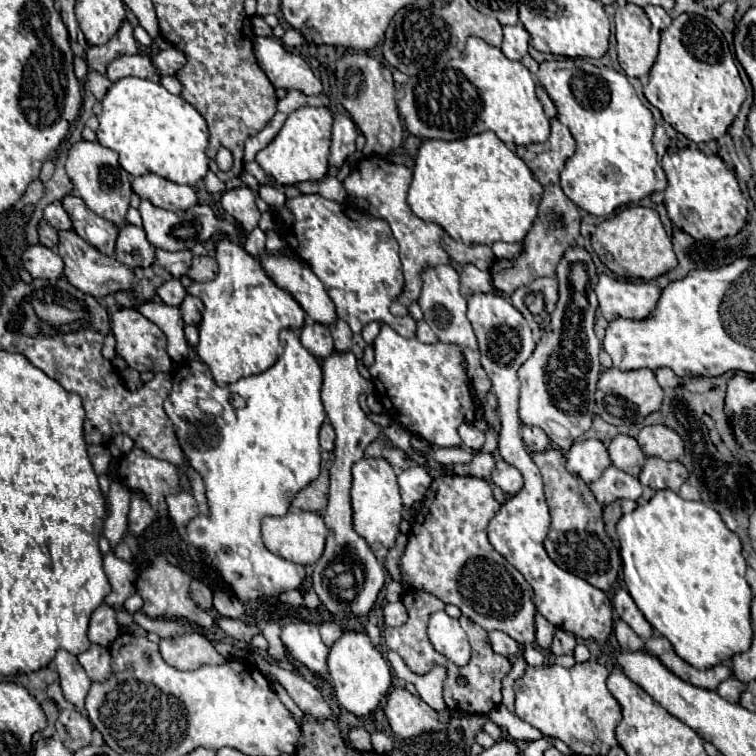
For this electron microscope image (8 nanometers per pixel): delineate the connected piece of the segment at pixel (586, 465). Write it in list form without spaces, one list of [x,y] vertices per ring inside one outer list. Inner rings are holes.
[[[594,438],[574,442],[566,458],[568,458],[568,464],[566,464],[568,472],[578,474],[586,484],[598,480],[602,472],[612,464],[604,442]]]

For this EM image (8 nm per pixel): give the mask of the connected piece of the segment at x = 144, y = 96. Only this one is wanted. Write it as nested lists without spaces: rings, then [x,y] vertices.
[[[122,78],[114,82],[104,96],[102,112],[98,114],[98,142],[114,152],[120,154],[122,168],[132,176],[142,174],[158,174],[166,180],[172,180],[176,184],[194,186],[198,180],[202,180],[208,172],[208,160],[206,160],[206,148],[208,148],[208,126],[204,118],[198,114],[194,106],[190,106],[184,98],[170,94],[160,82],[142,80],[142,78]]]

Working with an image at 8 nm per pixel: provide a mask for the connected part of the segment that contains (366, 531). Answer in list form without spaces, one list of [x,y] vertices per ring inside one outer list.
[[[362,458],[352,468],[352,526],[368,542],[368,546],[378,552],[392,548],[398,536],[398,526],[402,520],[402,498],[392,466],[384,458]]]

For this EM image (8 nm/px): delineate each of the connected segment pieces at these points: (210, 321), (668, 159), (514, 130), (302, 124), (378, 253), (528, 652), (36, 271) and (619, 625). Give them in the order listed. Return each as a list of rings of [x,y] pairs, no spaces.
[[[224,238],[216,246],[218,274],[210,282],[194,282],[188,294],[204,302],[200,322],[198,356],[208,364],[218,386],[228,386],[240,376],[266,372],[282,354],[278,334],[284,328],[300,330],[306,322],[306,312],[290,292],[274,284],[260,262],[236,242]]]
[[[668,150],[662,158],[662,170],[668,176],[664,206],[670,220],[696,240],[718,240],[738,234],[746,224],[748,202],[738,186],[734,172],[720,156],[706,156],[700,150]]]
[[[476,36],[468,38],[466,50],[462,52],[460,58],[438,62],[436,66],[426,68],[418,76],[410,78],[404,88],[404,98],[398,102],[398,110],[406,122],[406,128],[414,136],[424,136],[424,138],[458,140],[464,136],[474,136],[492,130],[502,142],[512,142],[518,146],[518,144],[544,142],[550,136],[550,120],[544,114],[544,106],[536,96],[536,82],[530,70],[522,62],[508,60],[500,48],[494,48]]]
[[[328,106],[298,108],[286,118],[276,138],[256,154],[256,162],[264,168],[264,172],[268,172],[276,180],[276,184],[292,186],[298,182],[320,182],[328,174],[332,124],[334,124],[334,114]]]
[[[300,194],[294,198],[286,198],[284,206],[278,208],[274,218],[276,232],[292,248],[294,256],[306,262],[312,268],[312,272],[322,280],[328,296],[336,304],[338,318],[346,320],[354,334],[360,334],[368,322],[384,320],[398,334],[406,338],[416,338],[416,322],[402,322],[404,318],[394,316],[388,310],[392,300],[398,298],[404,290],[404,272],[398,256],[398,242],[394,242],[394,236],[390,234],[390,224],[384,218],[374,218],[368,212],[358,212],[348,204],[328,200],[320,194]]]
[[[526,646],[522,656],[526,658],[526,662],[528,662],[530,666],[542,666],[542,662],[544,662],[544,656],[542,656],[542,652],[540,652],[536,646]]]
[[[38,244],[30,246],[22,256],[24,268],[32,274],[32,278],[62,278],[64,262],[60,254]]]
[[[618,620],[614,624],[614,634],[616,634],[616,640],[622,646],[622,650],[638,652],[638,650],[644,648],[644,640],[626,622],[622,622],[622,620]]]

